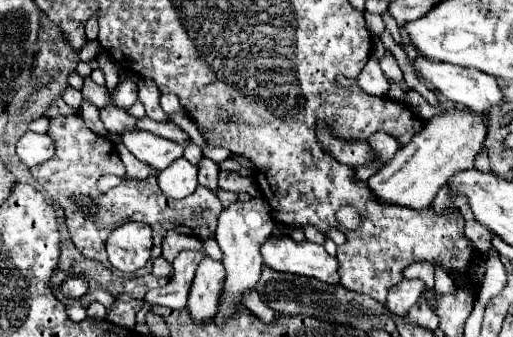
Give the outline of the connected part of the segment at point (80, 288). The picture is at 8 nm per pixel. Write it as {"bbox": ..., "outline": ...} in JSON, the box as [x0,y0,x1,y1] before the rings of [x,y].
{"bbox":[58,278,88,298],"outline":[[[68,278],[68,280],[64,280],[64,282],[60,284],[60,288],[58,288],[58,292],[60,292],[64,298],[80,298],[80,296],[86,294],[86,290],[88,290],[88,284],[86,284],[86,280],[82,280],[82,278]]]}

